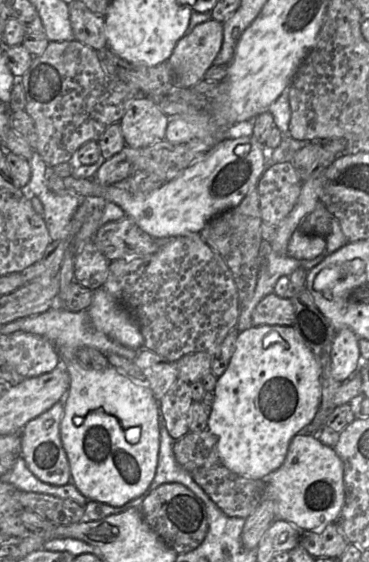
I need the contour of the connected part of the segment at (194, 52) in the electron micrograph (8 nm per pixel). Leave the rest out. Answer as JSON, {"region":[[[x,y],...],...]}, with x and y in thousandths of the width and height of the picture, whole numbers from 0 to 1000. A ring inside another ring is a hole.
{"region":[[[585,36],[537,43],[472,84],[455,107],[477,148],[518,157],[553,141],[604,77],[604,41]]]}

